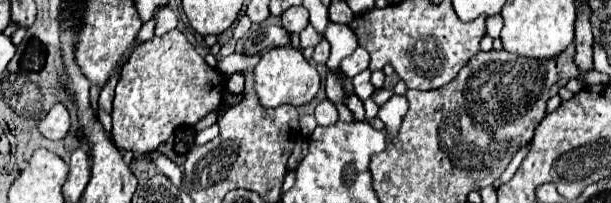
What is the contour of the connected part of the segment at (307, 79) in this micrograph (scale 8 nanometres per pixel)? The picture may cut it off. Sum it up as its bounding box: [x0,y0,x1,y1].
[255,46,319,108]

